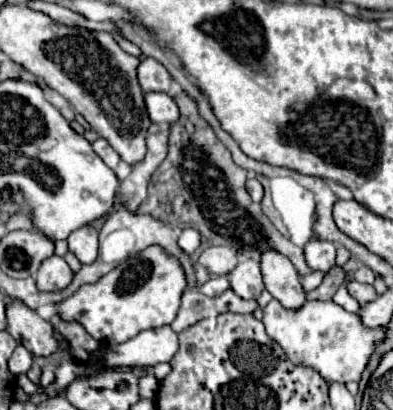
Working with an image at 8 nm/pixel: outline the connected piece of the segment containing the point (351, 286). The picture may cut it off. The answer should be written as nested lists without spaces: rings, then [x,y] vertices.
[[[350,280],[350,282],[346,284],[346,288],[348,288],[348,294],[354,296],[360,304],[370,302],[370,300],[376,298],[374,286],[370,286],[370,284],[360,284],[360,282],[356,282],[356,280]]]

